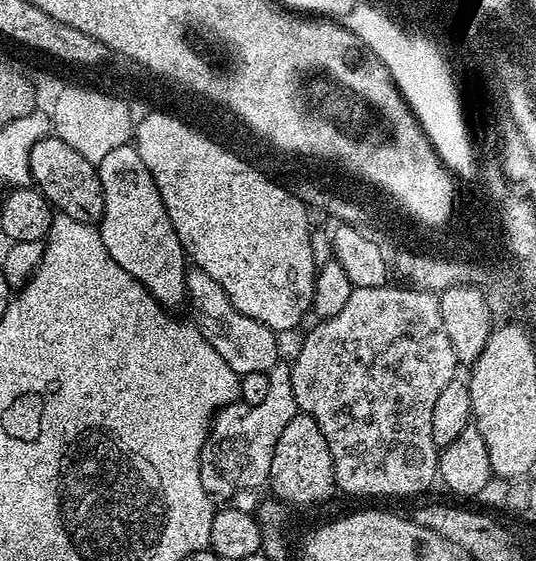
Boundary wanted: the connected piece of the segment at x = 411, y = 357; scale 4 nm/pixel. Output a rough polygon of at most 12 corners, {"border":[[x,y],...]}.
{"border":[[354,289],[291,361],[340,492],[438,480],[436,292]]}

